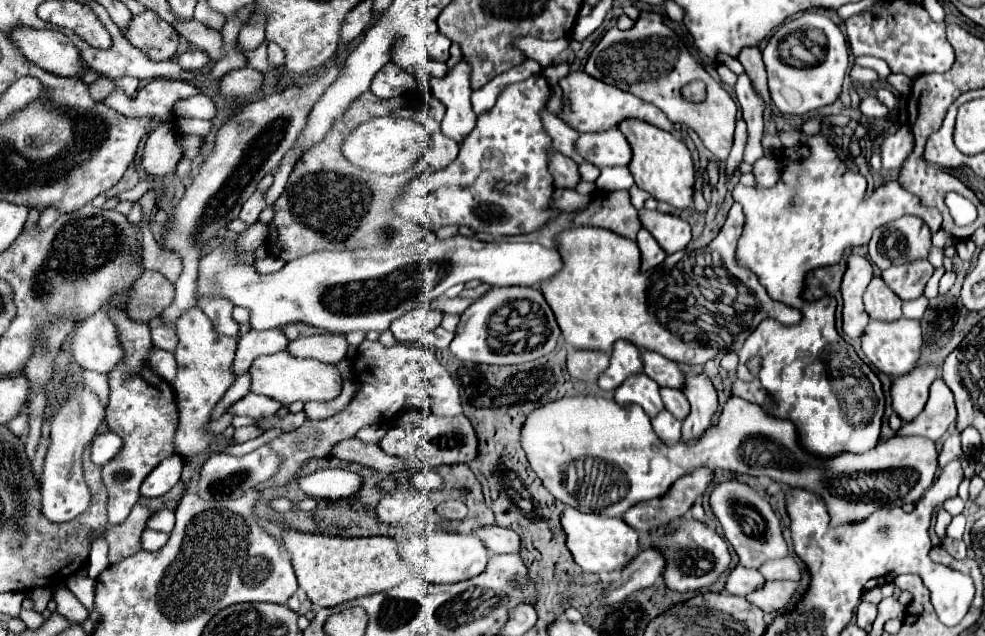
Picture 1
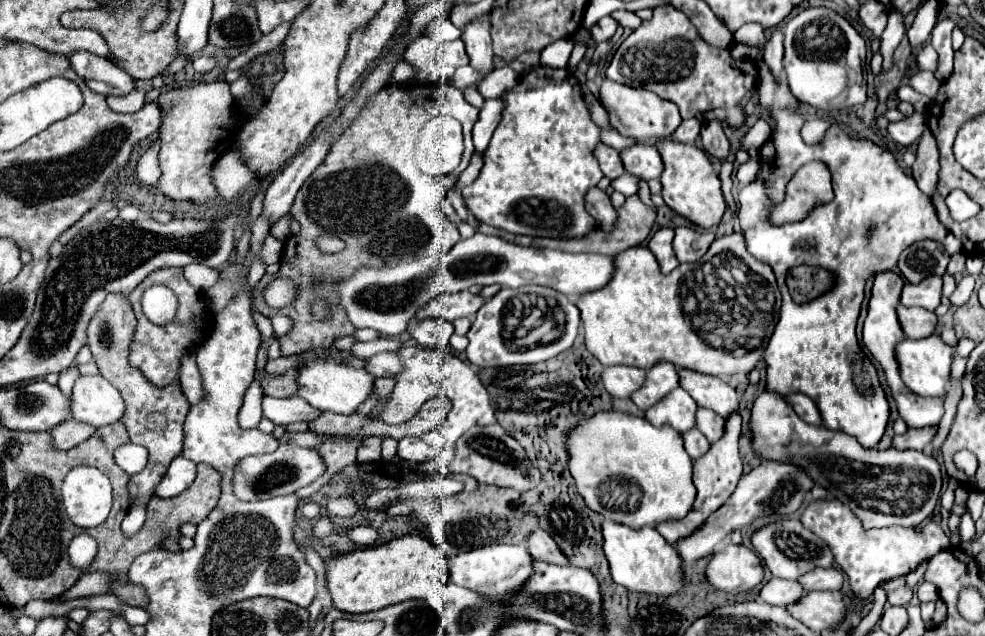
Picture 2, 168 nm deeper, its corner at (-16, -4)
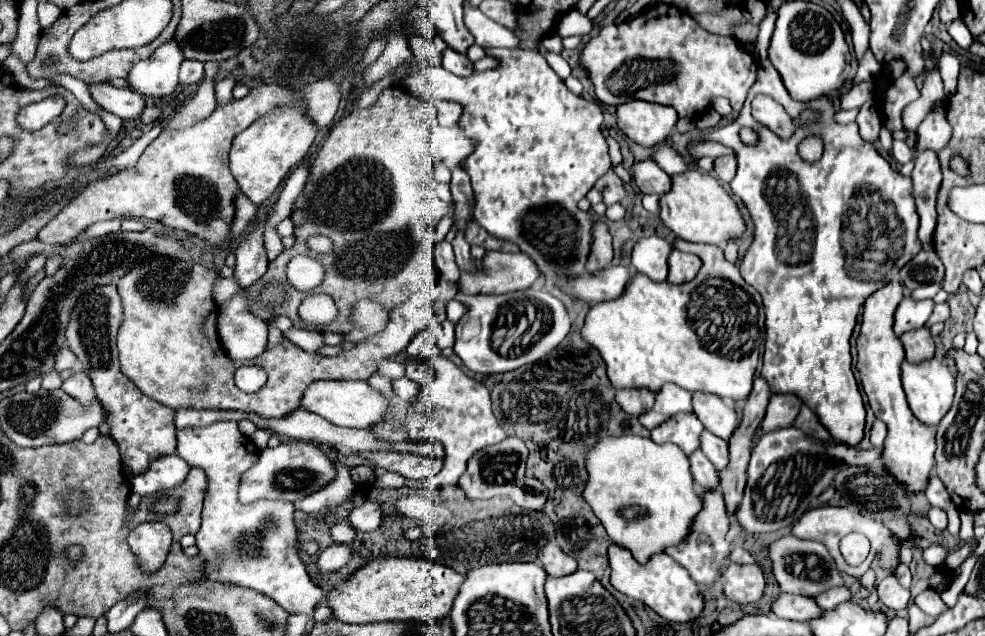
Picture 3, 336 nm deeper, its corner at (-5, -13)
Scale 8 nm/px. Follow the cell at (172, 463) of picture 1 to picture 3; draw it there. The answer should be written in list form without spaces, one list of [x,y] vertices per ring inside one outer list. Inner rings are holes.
[[[163,456],[155,460],[145,474],[131,478],[131,490],[139,496],[167,492],[171,488],[181,486],[189,470],[191,468],[179,456]]]

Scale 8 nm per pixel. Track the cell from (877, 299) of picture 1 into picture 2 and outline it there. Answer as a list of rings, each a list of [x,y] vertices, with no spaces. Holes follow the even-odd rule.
[[[898,305],[898,319],[908,339],[924,339],[936,331],[938,317],[922,307]]]

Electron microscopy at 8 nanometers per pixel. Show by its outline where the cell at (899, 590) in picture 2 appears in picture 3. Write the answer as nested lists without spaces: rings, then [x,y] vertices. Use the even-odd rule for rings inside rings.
[[[887,576],[885,580],[881,580],[877,584],[877,596],[883,606],[887,606],[889,610],[895,610],[895,612],[907,608],[907,602],[911,598],[909,590],[899,584],[897,576]]]

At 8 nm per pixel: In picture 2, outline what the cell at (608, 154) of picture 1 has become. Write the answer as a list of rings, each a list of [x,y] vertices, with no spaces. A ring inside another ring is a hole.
[[[640,143],[630,149],[620,151],[622,163],[628,173],[642,177],[642,179],[658,179],[664,171],[664,161],[652,143]]]

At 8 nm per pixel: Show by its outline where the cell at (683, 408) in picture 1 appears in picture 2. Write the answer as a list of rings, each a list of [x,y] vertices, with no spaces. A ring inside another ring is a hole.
[[[700,407],[696,419],[698,419],[698,429],[706,435],[706,439],[710,439],[710,443],[716,443],[716,439],[724,435],[724,419],[714,411]]]

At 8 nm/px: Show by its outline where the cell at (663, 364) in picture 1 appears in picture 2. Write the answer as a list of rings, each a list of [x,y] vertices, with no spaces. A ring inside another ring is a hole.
[[[680,371],[680,383],[682,389],[686,389],[700,407],[708,407],[720,417],[728,417],[740,407],[736,389],[720,377],[702,375],[696,371]]]

